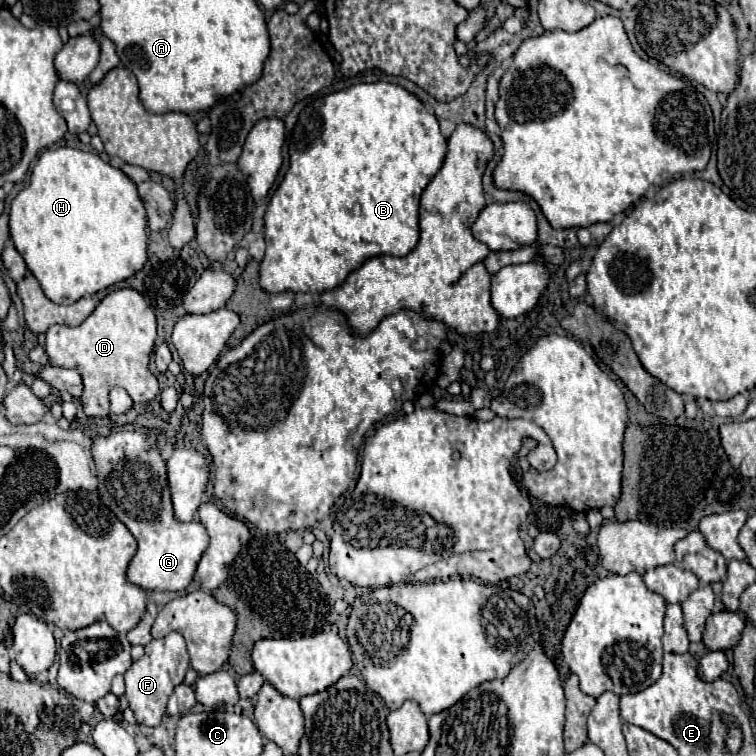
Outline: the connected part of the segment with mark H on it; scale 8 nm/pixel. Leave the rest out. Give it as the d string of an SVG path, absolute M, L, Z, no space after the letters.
M68 146L44 150L38 158L30 184L12 200L10 236L44 294L56 304L72 304L86 294L122 282L142 270L148 260L148 216L136 184L98 154Z

